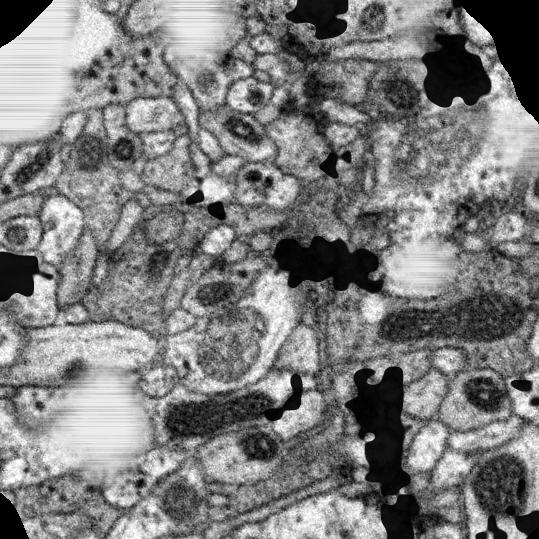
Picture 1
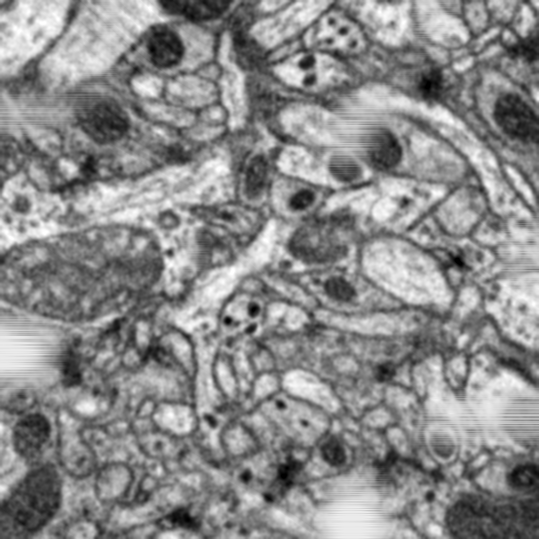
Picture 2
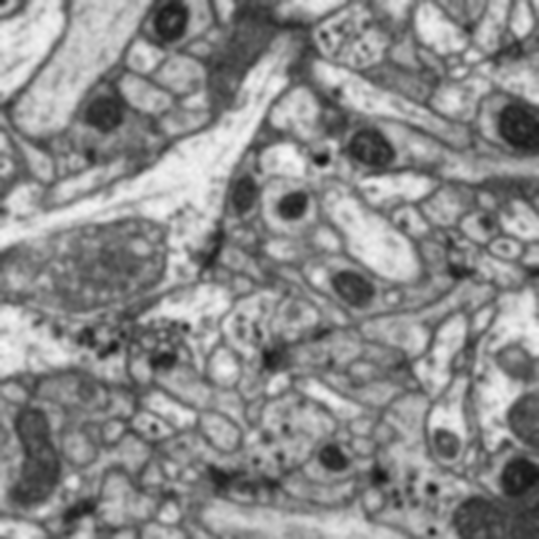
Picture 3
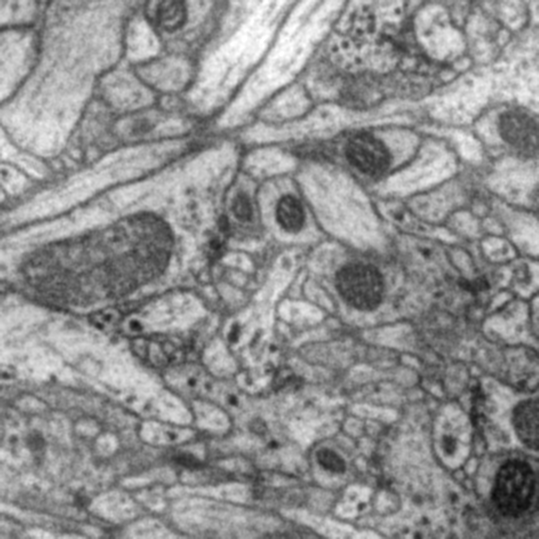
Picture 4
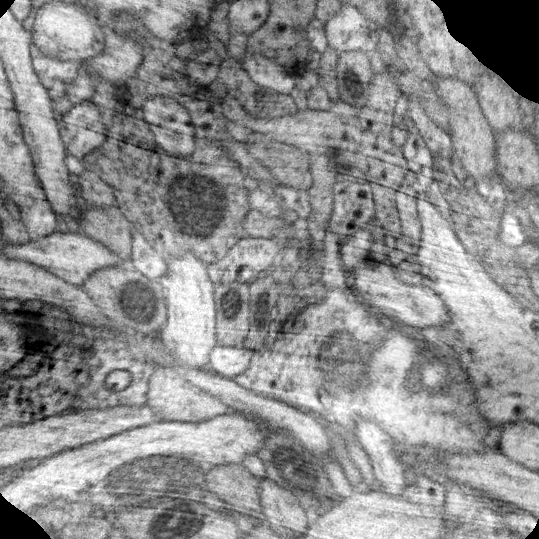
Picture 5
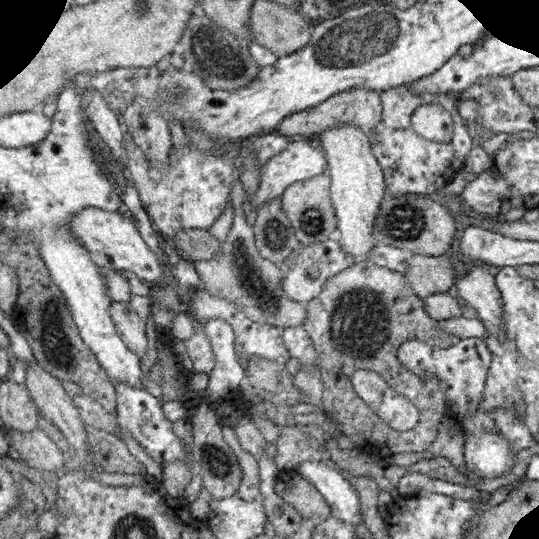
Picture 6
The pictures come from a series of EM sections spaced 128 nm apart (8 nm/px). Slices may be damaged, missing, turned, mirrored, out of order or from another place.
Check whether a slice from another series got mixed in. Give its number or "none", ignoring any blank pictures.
none

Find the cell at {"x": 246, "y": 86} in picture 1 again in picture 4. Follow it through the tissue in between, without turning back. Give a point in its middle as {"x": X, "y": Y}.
{"x": 18, "y": 340}

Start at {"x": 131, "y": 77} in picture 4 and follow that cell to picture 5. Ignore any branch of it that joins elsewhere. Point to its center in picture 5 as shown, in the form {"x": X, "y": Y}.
{"x": 281, "y": 509}

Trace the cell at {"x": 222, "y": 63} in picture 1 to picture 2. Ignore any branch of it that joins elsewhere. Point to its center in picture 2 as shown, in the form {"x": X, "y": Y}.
{"x": 332, "y": 240}

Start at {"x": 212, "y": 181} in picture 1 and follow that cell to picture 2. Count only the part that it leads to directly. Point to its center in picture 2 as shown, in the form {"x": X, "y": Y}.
{"x": 306, "y": 385}

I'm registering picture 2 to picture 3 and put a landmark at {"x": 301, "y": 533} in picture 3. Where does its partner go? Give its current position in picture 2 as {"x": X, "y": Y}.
{"x": 310, "y": 530}

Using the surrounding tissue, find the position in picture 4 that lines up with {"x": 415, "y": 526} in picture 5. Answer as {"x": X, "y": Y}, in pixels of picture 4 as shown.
{"x": 10, "y": 157}

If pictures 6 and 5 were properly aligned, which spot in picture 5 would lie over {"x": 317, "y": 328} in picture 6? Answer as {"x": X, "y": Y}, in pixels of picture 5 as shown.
{"x": 227, "y": 208}

